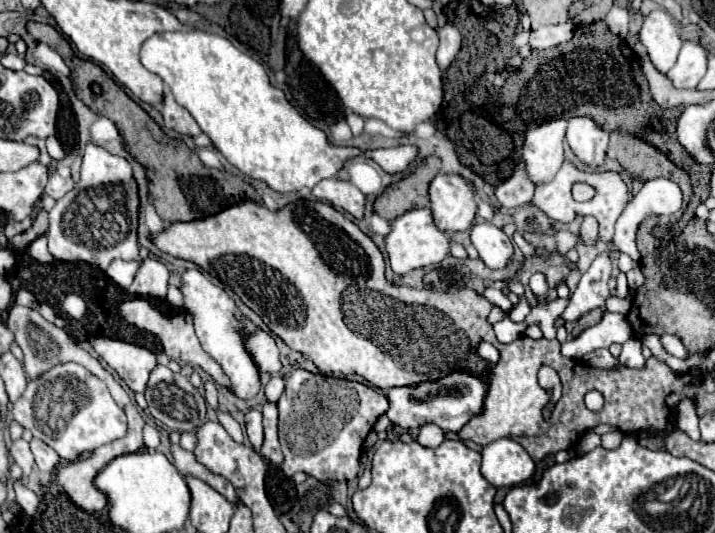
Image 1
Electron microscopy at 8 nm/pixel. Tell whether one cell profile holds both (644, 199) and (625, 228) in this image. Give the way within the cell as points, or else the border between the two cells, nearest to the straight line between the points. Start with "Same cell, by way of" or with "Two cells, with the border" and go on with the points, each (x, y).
Same cell, by way of (635, 214)

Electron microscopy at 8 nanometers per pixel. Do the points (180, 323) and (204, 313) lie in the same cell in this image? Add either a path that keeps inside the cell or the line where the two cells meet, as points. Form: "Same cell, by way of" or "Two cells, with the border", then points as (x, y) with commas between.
Two cells, with the border (187, 312), (192, 315), (195, 334), (199, 338), (203, 350), (212, 359), (219, 362), (220, 366)

